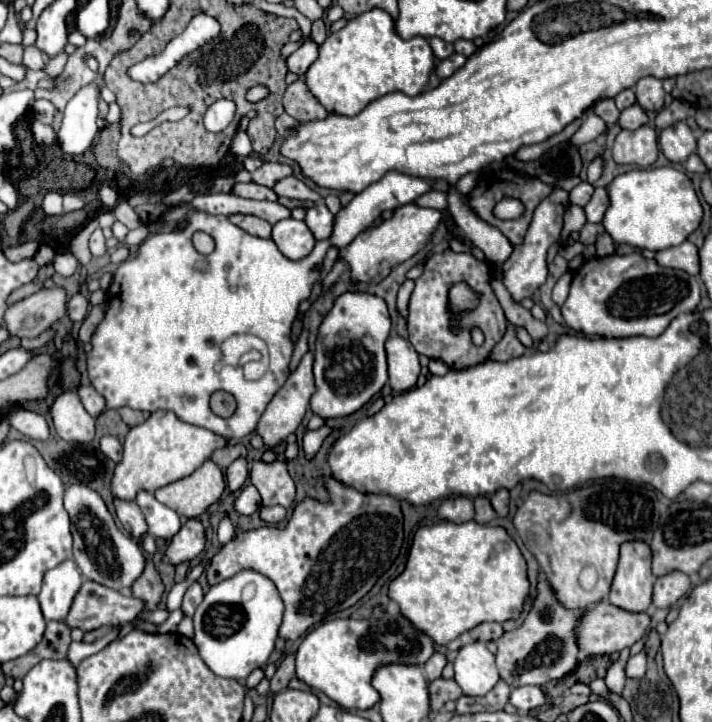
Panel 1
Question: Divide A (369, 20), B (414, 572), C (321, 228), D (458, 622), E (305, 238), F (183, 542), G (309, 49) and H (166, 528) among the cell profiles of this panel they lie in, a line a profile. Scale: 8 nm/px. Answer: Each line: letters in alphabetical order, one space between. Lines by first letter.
A
B D
C
E
F
G
H

